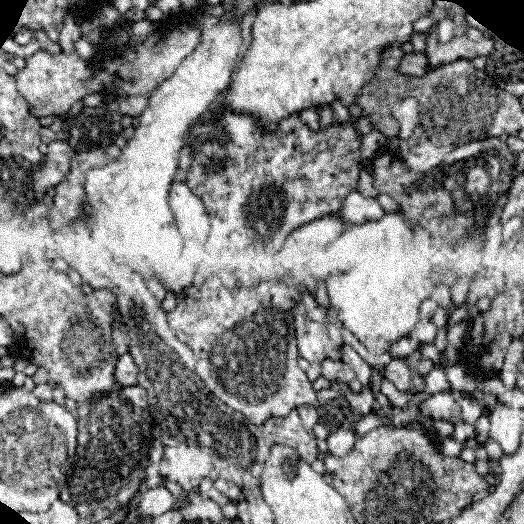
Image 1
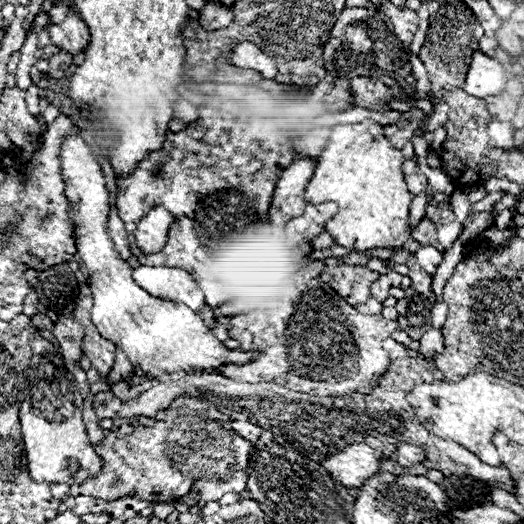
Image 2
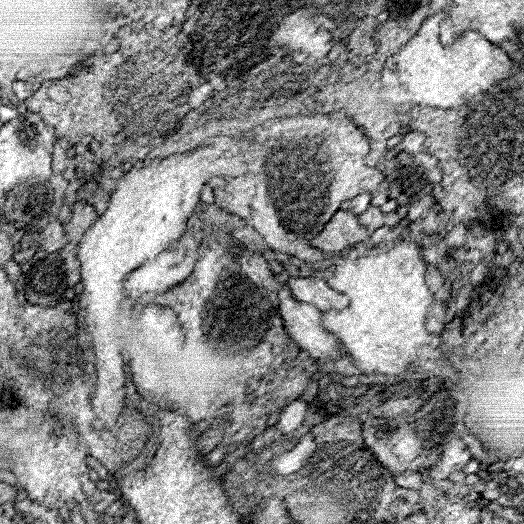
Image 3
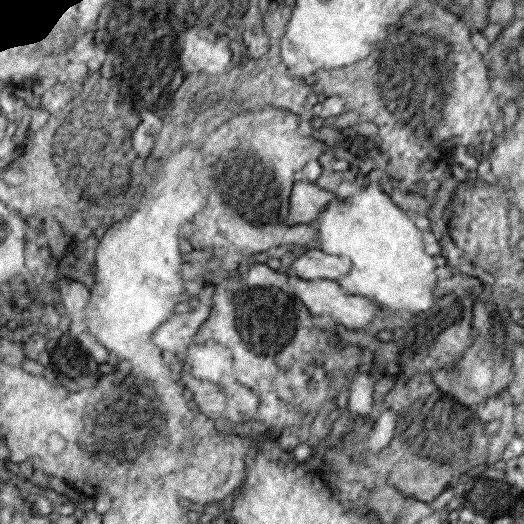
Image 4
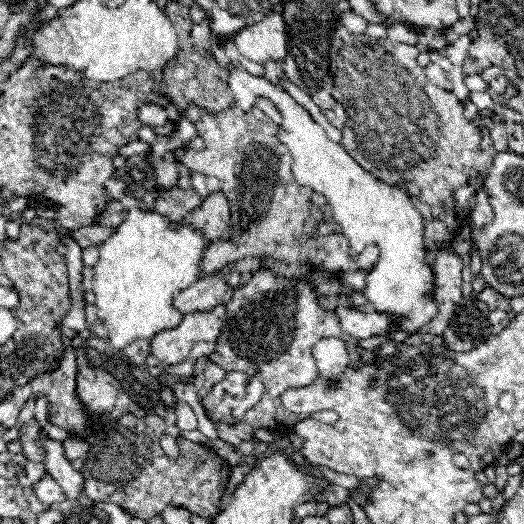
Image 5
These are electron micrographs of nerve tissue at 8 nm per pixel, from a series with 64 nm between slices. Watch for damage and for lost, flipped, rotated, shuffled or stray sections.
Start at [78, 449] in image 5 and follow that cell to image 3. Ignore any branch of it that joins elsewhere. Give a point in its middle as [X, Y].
[413, 481]

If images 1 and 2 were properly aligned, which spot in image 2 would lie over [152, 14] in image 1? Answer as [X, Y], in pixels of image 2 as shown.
[4, 180]

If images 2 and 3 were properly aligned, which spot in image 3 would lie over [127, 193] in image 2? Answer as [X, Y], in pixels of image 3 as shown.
[145, 374]

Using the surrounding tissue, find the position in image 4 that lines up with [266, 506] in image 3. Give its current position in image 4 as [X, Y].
[373, 488]

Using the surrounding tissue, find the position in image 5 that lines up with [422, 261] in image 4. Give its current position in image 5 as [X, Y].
[105, 296]

